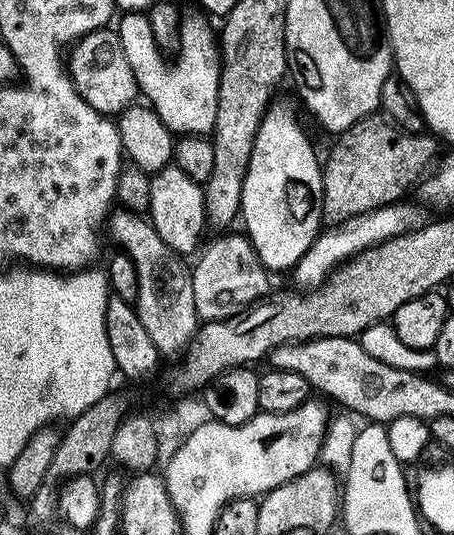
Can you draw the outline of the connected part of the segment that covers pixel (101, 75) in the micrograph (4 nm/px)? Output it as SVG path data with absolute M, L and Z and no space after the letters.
M102 29L92 31L81 36L72 44L73 47L73 63L71 59L71 74L73 84L79 93L79 97L83 101L87 101L87 105L91 105L91 109L95 109L100 115L108 115L116 117L127 108L134 106L136 95L139 95L139 76L133 72L131 65L127 61L127 53L123 51L123 45L119 41L116 30Z

